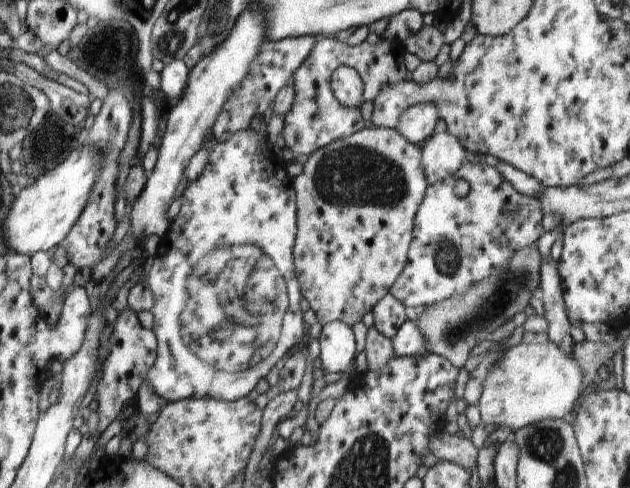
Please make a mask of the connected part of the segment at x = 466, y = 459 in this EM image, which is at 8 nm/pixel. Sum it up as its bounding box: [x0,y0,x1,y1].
[429,431,477,472]

